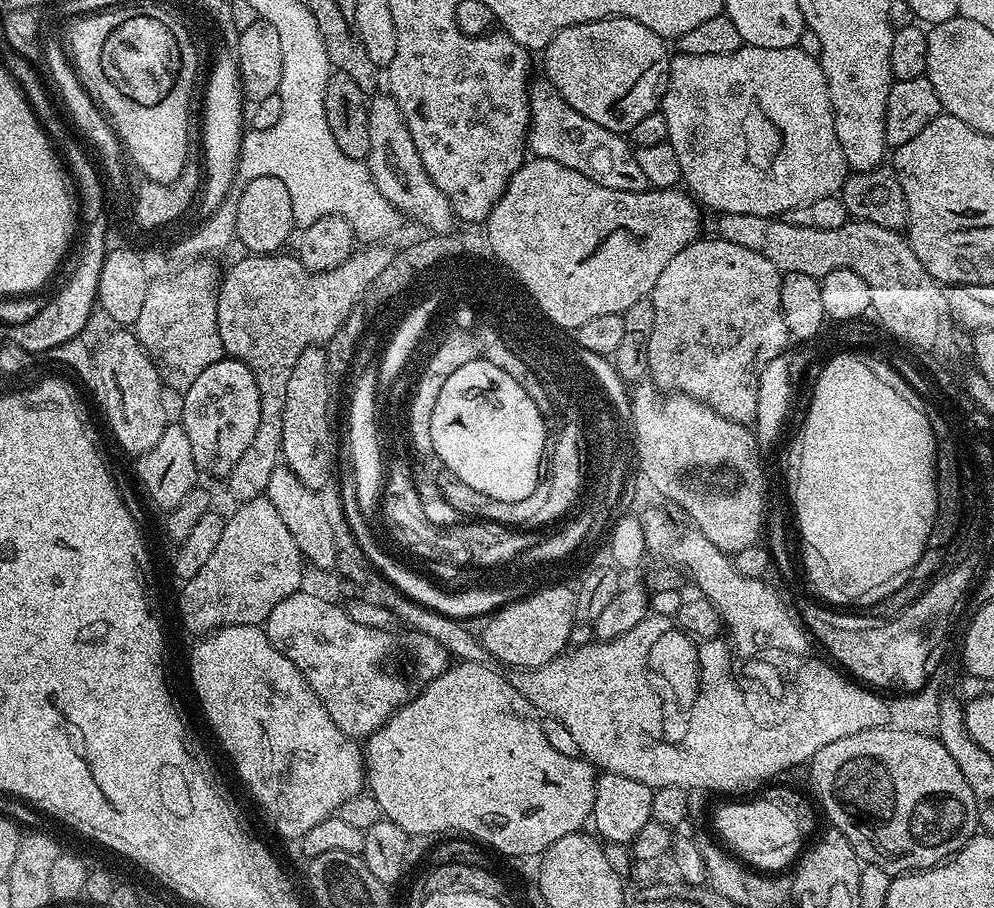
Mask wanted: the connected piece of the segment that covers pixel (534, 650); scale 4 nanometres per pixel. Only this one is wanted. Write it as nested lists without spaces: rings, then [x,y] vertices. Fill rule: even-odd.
[[[556,584],[553,588],[544,588],[541,592],[526,597],[525,600],[514,602],[512,600],[504,604],[503,607],[492,612],[484,622],[483,646],[501,665],[506,666],[508,664],[509,669],[541,668],[546,666],[546,662],[550,662],[568,648],[570,630],[578,623],[576,619],[576,594],[571,587],[568,589]]]

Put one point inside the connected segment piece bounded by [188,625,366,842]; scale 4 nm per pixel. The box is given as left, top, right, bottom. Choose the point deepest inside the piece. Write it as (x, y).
(299, 766)

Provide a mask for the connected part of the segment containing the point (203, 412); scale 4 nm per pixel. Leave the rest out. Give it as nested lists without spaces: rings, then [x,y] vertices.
[[[222,358],[206,367],[192,385],[183,389],[184,417],[182,423],[186,430],[186,438],[190,438],[190,450],[194,453],[194,462],[201,473],[208,476],[226,478],[234,470],[238,458],[242,458],[246,446],[254,439],[258,430],[258,382],[254,382],[254,374],[240,360]]]

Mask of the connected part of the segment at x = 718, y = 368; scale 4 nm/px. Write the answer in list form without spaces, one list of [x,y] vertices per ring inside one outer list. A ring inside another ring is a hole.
[[[701,238],[693,244],[688,244],[670,262],[666,262],[666,270],[658,274],[658,282],[651,294],[652,305],[654,306],[654,334],[650,334],[650,350],[648,351],[648,376],[651,383],[668,394],[683,394],[701,400],[706,406],[710,406],[718,414],[730,418],[739,424],[749,426],[755,425],[758,414],[758,386],[762,370],[774,358],[778,358],[790,344],[790,337],[786,330],[786,318],[782,318],[780,309],[780,282],[782,274],[770,262],[770,258],[762,258],[754,250],[746,250],[746,246],[734,246],[734,242],[726,242],[719,238],[707,240]]]

